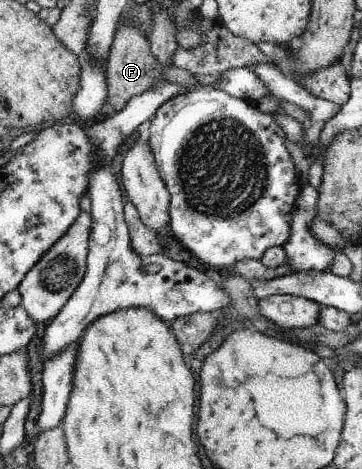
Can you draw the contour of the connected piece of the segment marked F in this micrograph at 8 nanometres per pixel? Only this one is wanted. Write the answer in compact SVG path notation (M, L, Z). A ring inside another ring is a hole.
M123 20L119 21L117 31L113 37L113 43L106 58L107 86L109 103L116 112L125 108L135 95L145 93L158 81L166 80L175 85L199 85L195 77L189 71L170 65L161 65L159 59L151 52L150 41L145 31L137 25L126 25Z

